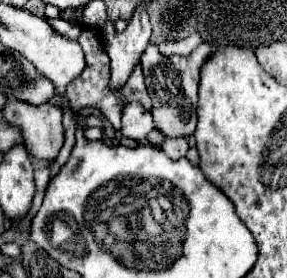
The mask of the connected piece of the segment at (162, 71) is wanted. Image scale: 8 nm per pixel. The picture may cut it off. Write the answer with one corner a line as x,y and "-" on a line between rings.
152,43
146,47
142,55
142,69
148,93
152,97
152,117
156,129
160,129
166,137
184,137
192,135
196,129
196,103
198,103
198,81
200,81
200,67
204,59
214,51
212,45
204,43
190,55
162,55
158,47

